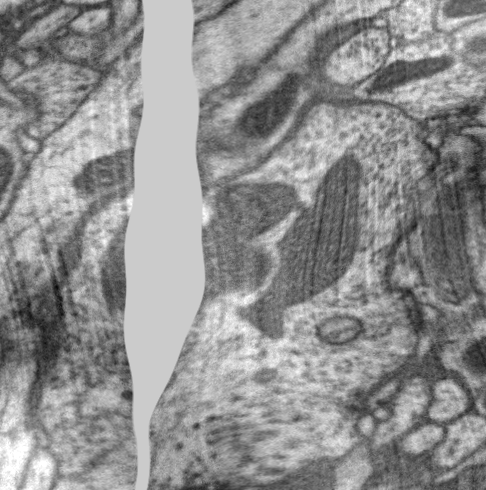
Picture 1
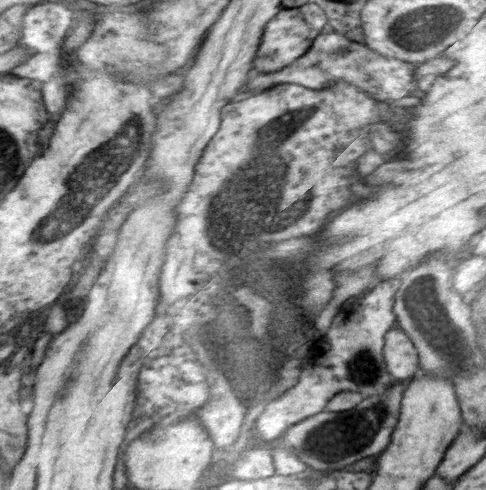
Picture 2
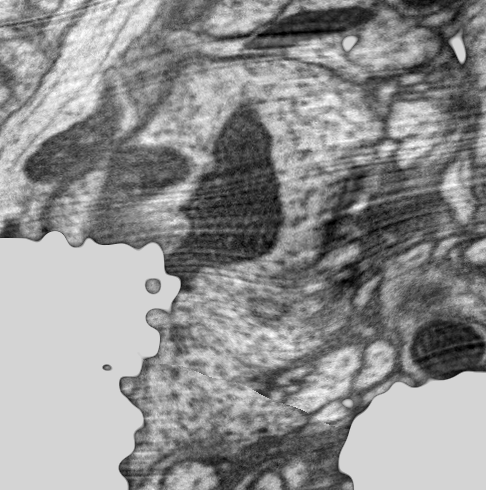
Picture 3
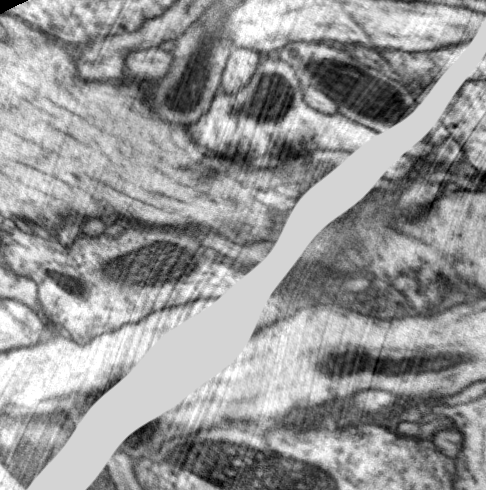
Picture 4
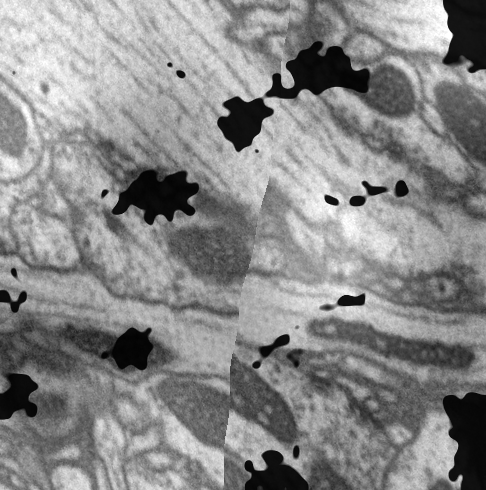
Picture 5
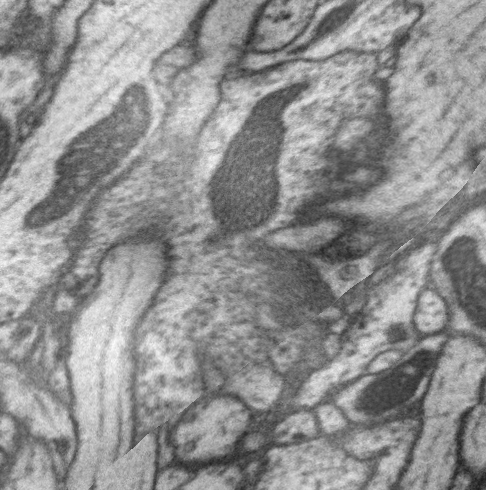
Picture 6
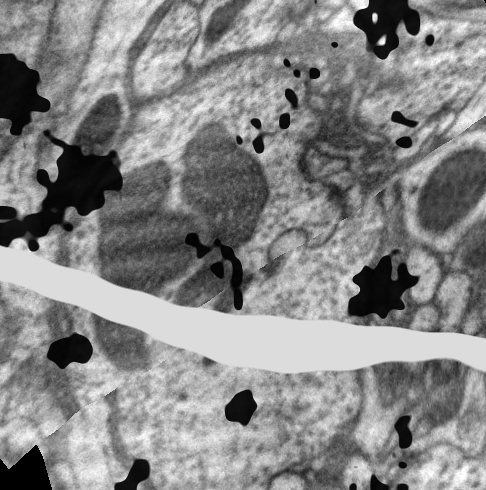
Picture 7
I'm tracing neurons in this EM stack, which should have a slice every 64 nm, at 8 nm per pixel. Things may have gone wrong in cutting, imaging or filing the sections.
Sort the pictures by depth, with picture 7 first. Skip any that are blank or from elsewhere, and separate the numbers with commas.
7, 1, 3, 6, 2, 4, 5

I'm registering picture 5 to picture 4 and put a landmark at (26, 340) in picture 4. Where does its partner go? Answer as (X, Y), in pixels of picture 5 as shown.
(59, 267)

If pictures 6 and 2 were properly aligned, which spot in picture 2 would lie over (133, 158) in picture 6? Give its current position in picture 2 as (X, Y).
(128, 174)

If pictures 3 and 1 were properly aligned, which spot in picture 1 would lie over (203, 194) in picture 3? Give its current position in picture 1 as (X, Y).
(296, 229)

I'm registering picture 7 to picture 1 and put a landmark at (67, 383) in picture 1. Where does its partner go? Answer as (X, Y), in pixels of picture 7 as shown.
(141, 429)

